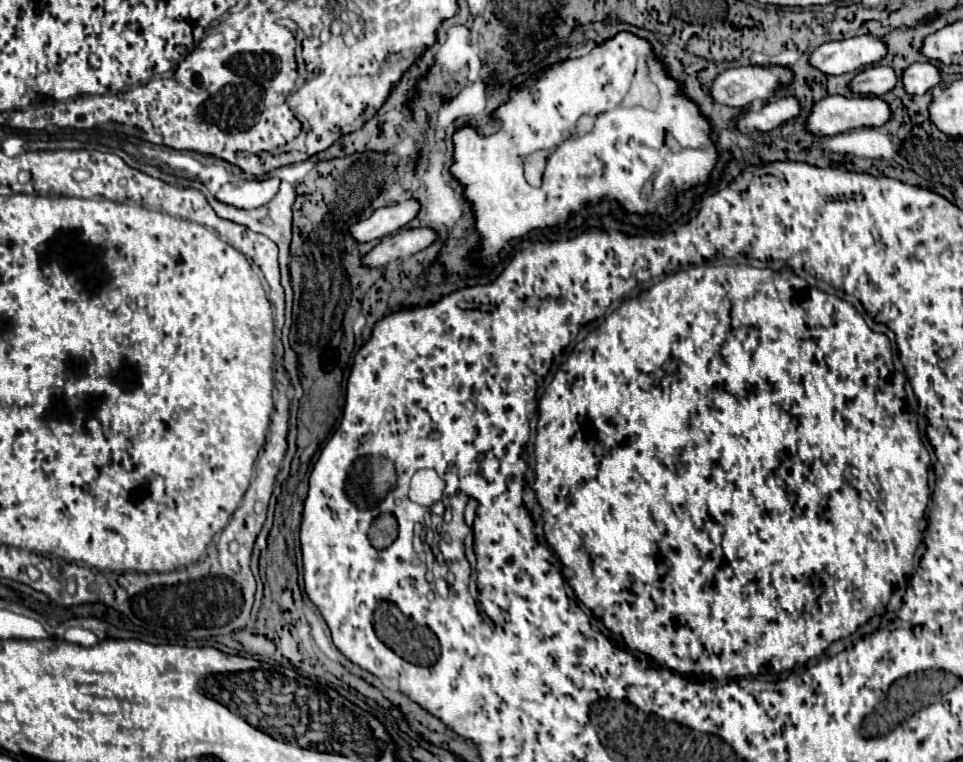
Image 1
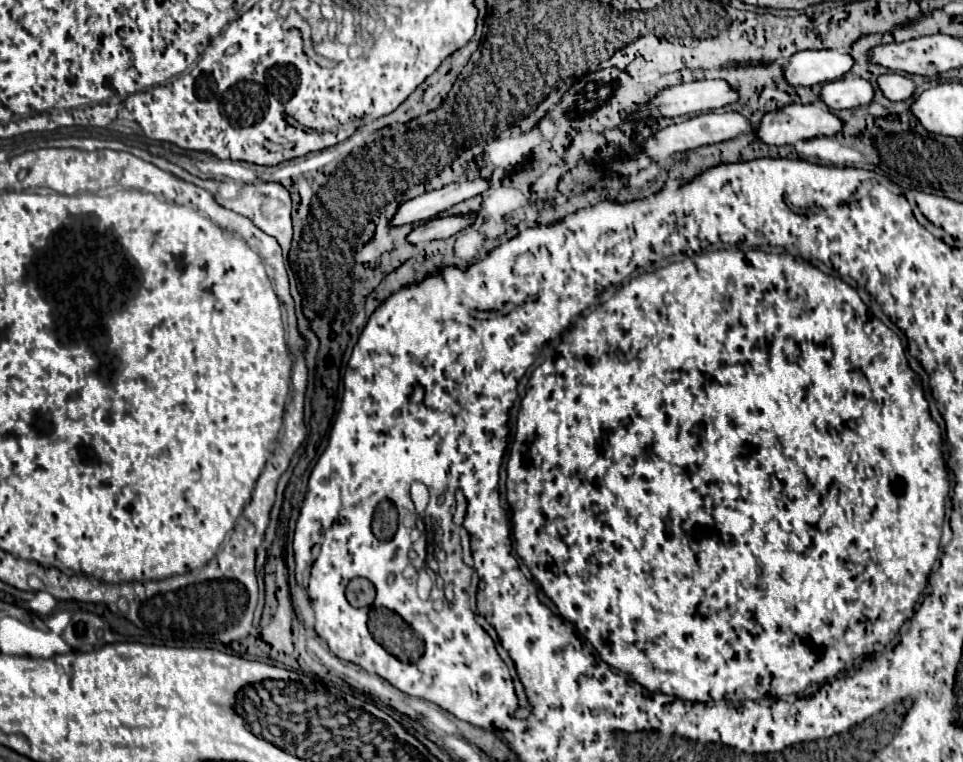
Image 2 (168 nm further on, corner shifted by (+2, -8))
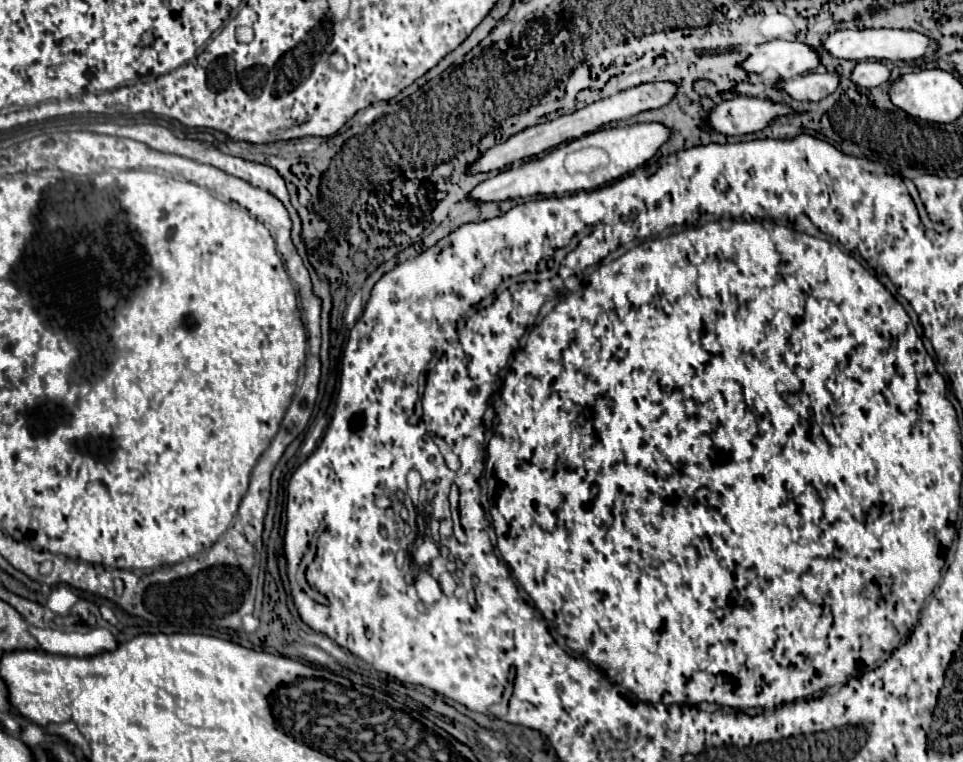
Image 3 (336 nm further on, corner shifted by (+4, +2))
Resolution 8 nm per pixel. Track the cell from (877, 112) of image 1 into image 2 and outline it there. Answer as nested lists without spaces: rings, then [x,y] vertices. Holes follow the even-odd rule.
[[[793,104],[763,114],[757,128],[757,140],[783,146],[817,136],[835,136],[839,130],[839,118],[831,114],[825,104]]]

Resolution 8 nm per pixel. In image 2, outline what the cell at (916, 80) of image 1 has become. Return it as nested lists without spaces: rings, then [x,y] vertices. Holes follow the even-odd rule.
[[[889,72],[889,74],[883,74],[877,78],[877,88],[889,100],[907,100],[913,96],[915,84],[897,72]]]

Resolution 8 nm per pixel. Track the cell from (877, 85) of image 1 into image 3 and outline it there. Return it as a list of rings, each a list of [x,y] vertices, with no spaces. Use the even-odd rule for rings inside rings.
[[[809,72],[793,80],[781,82],[779,88],[783,88],[795,100],[819,102],[829,94],[833,94],[839,84],[841,84],[841,76],[837,72]]]

